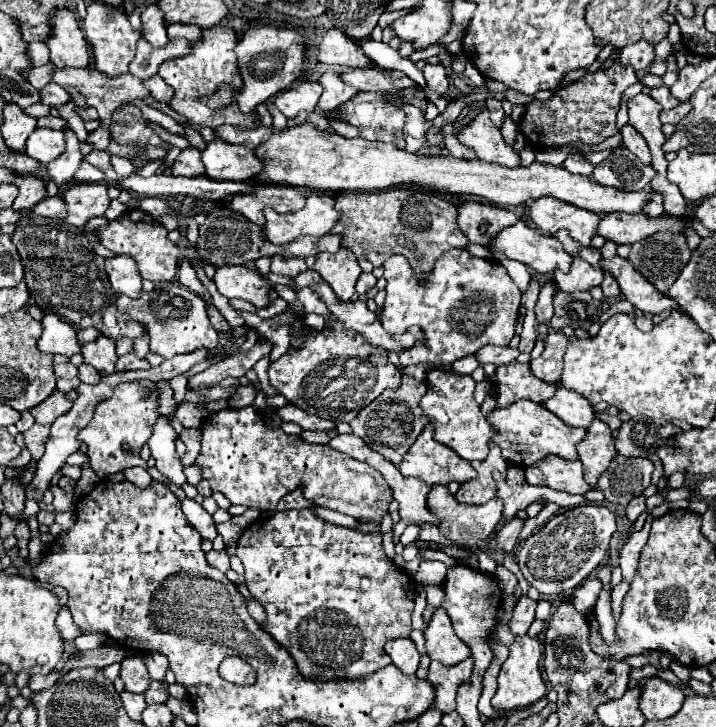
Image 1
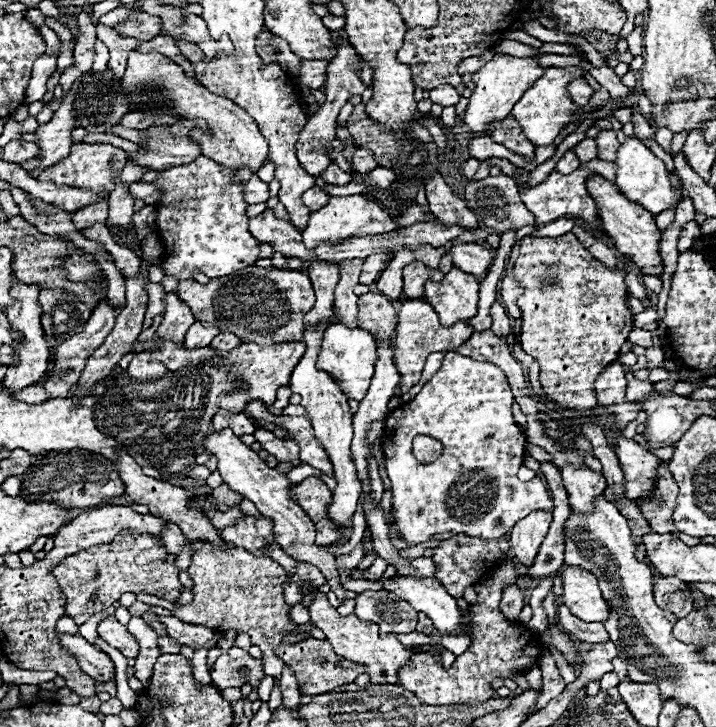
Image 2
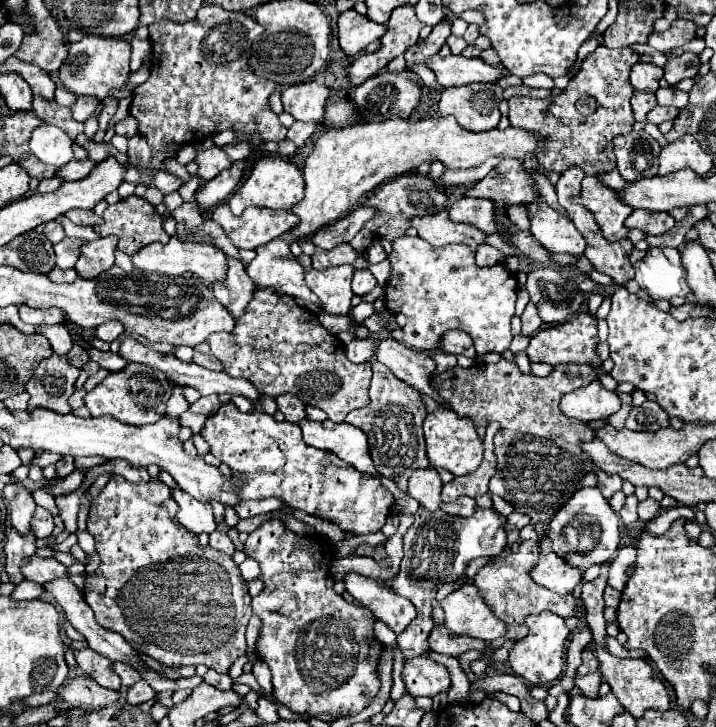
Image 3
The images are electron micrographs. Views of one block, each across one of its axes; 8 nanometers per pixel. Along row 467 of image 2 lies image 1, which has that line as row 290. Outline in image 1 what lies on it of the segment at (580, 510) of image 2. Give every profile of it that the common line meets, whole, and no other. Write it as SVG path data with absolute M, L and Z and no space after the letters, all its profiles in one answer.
M574 256L570 272L562 274L558 270L558 274L554 274L554 278L556 278L556 284L560 290L574 292L574 290L588 290L592 286L598 286L604 278L604 272L600 268L594 268L580 256Z

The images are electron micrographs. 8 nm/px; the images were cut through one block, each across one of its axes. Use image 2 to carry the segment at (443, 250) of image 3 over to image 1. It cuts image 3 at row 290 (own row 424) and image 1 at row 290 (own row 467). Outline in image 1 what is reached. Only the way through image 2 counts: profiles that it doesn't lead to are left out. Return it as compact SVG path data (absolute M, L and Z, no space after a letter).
M448 250L438 258L434 272L426 284L420 284L412 274L408 260L392 256L384 262L386 300L382 308L382 326L388 334L404 334L410 326L420 326L424 332L422 344L398 354L400 364L438 364L450 366L454 360L474 354L484 344L508 346L514 338L514 326L520 312L522 292L498 262L472 256L468 250Z

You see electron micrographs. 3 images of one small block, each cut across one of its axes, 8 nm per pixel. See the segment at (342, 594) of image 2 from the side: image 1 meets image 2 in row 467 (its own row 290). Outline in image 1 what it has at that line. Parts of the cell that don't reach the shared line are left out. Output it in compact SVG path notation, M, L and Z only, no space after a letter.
M220 266L214 274L214 284L218 286L218 292L222 296L252 302L256 308L270 304L268 290L274 286L246 266Z

